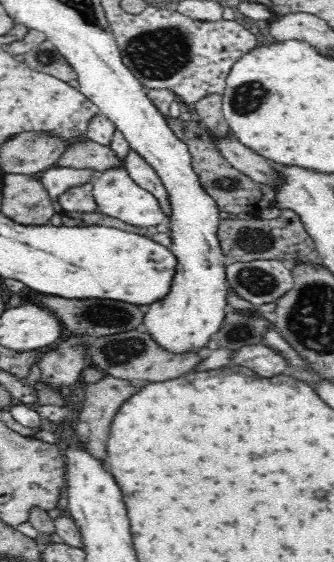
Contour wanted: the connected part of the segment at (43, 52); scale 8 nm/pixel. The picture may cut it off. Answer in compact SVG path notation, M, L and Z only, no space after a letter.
M43 42L33 52L27 52L25 56L21 56L21 60L23 60L23 64L29 70L37 70L37 72L43 72L43 74L51 74L51 76L61 78L65 82L77 80L77 72L65 62L65 58L49 42Z

